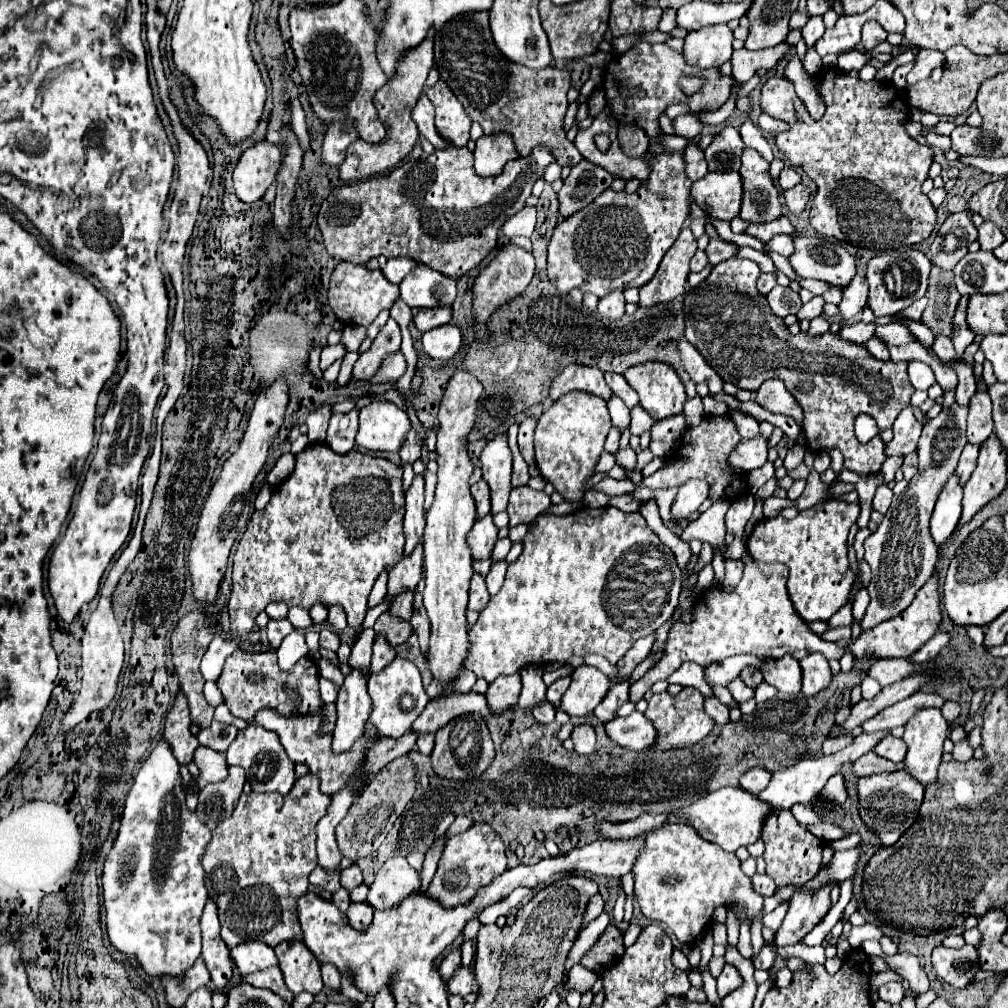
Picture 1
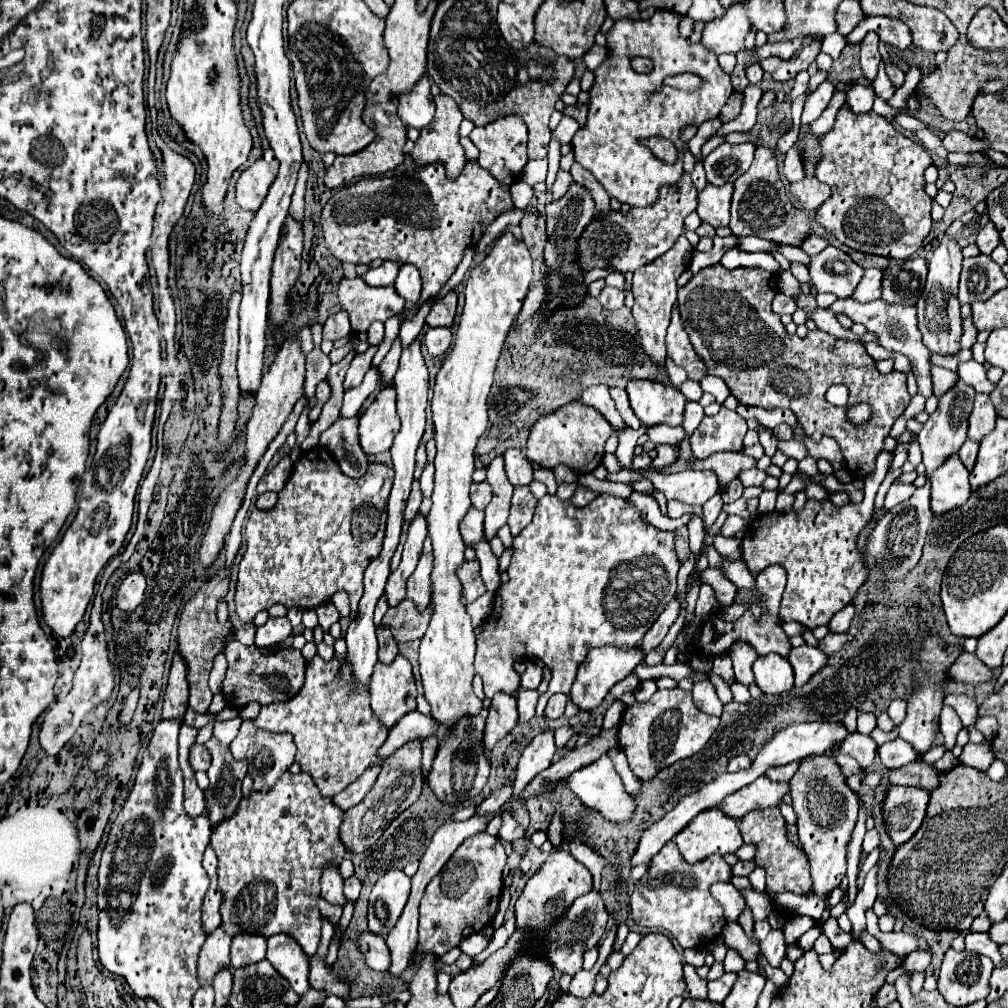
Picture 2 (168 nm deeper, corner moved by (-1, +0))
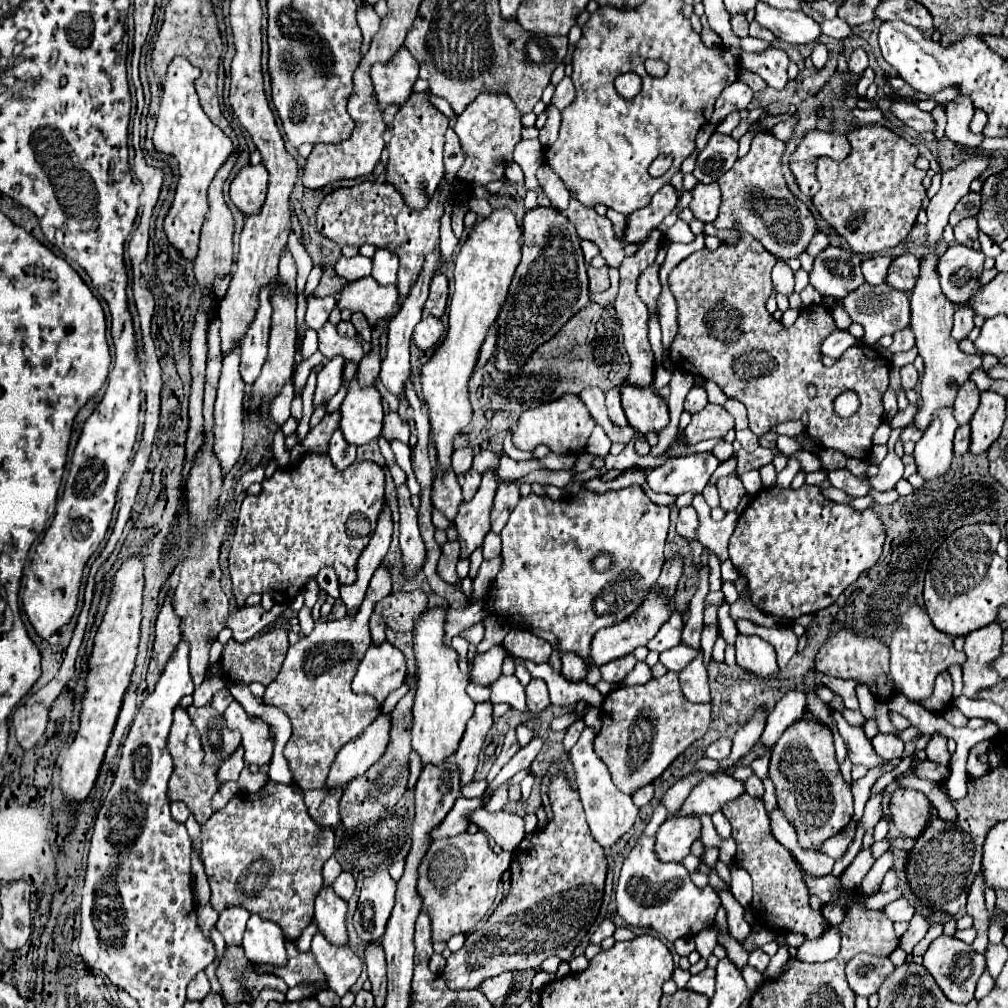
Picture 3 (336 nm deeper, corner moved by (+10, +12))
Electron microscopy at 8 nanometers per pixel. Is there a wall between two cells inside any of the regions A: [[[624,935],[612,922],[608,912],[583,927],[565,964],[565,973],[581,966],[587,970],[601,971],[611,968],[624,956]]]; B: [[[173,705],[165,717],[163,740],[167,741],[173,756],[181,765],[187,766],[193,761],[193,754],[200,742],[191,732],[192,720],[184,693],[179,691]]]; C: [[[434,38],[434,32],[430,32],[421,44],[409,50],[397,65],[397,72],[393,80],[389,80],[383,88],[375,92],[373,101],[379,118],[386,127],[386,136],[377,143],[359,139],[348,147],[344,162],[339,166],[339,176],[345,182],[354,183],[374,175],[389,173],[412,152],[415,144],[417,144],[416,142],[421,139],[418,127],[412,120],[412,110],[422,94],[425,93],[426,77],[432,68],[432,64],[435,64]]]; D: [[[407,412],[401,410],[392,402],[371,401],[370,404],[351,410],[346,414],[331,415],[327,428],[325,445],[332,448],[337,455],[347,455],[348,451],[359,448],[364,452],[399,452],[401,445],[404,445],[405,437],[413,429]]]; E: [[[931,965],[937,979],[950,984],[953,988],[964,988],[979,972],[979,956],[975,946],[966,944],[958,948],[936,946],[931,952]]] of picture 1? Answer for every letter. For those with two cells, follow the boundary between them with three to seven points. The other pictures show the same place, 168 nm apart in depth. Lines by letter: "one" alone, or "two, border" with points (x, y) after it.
A: two, border (611, 921), (583, 954), (579, 960), (579, 965)
B: one
C: one
D: two, border (359, 411), (358, 426), (354, 436), (356, 447)
E: one

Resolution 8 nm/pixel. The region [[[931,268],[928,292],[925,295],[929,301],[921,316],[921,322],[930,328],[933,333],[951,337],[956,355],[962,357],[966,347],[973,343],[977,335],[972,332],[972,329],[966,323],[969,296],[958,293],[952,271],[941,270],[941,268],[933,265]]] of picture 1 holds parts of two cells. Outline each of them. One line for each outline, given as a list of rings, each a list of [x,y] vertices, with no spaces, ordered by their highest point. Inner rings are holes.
[[[932,265],[928,292],[925,295],[929,301],[921,322],[933,333],[951,337],[952,317],[961,298],[954,282],[952,271],[941,270]]]
[[[961,295],[956,310],[954,311],[954,317],[952,317],[951,339],[956,355],[959,357],[963,356],[966,347],[973,343],[973,340],[977,335],[972,332],[968,323],[966,323],[968,301],[969,296]]]

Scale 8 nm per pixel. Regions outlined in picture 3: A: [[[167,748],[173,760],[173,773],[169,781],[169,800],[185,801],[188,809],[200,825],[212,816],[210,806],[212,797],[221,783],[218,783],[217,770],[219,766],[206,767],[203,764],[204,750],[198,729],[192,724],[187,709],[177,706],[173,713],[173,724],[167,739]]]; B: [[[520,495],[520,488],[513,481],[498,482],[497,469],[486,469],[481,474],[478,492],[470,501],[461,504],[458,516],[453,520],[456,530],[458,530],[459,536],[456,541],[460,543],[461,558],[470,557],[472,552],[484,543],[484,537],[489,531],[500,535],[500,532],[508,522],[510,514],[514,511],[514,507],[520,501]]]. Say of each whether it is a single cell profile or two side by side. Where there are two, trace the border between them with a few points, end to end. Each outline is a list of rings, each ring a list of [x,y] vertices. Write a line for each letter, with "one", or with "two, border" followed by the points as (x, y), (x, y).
A: one
B: two, border (499, 483), (494, 492), (490, 513), (491, 530)

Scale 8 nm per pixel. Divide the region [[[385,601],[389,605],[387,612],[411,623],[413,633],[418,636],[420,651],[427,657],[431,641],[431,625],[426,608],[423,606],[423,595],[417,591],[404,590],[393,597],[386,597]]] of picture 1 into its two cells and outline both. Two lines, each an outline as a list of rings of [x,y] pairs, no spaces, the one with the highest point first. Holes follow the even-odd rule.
[[[404,590],[393,597],[386,597],[389,609],[387,612],[392,616],[400,617],[401,620],[411,621],[414,613],[414,594],[415,591]]]
[[[417,591],[414,594],[414,613],[410,623],[413,633],[418,636],[420,651],[422,655],[427,657],[431,641],[431,625],[426,608],[423,606],[423,595]]]

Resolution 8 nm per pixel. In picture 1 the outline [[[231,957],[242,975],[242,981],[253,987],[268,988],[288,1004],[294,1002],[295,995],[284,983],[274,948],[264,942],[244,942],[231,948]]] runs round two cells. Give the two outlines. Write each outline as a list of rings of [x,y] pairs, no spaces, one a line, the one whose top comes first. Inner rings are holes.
[[[250,941],[238,944],[231,948],[231,957],[233,965],[238,968],[242,977],[259,970],[279,967],[274,948],[264,942]]]
[[[280,967],[259,970],[259,972],[242,977],[241,980],[247,984],[252,984],[253,987],[268,988],[268,991],[274,992],[275,995],[286,1000],[288,1004],[294,1002],[295,995],[284,983],[284,975]]]

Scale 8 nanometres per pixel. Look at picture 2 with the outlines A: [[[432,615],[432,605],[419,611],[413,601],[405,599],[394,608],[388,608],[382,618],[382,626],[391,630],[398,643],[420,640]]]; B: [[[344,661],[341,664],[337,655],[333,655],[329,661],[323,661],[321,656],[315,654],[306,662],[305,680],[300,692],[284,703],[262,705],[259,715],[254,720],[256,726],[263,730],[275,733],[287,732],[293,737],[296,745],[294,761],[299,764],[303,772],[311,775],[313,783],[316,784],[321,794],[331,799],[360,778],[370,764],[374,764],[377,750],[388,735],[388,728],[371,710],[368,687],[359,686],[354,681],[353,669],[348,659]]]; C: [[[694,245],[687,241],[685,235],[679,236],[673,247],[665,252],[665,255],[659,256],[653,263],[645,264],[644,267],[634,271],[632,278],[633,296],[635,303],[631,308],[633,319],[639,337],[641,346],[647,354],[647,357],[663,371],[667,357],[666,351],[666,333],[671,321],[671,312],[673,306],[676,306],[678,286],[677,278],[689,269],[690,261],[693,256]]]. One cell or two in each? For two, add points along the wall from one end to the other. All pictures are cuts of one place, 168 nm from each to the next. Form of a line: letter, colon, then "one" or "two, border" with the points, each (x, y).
A: one
B: one
C: one

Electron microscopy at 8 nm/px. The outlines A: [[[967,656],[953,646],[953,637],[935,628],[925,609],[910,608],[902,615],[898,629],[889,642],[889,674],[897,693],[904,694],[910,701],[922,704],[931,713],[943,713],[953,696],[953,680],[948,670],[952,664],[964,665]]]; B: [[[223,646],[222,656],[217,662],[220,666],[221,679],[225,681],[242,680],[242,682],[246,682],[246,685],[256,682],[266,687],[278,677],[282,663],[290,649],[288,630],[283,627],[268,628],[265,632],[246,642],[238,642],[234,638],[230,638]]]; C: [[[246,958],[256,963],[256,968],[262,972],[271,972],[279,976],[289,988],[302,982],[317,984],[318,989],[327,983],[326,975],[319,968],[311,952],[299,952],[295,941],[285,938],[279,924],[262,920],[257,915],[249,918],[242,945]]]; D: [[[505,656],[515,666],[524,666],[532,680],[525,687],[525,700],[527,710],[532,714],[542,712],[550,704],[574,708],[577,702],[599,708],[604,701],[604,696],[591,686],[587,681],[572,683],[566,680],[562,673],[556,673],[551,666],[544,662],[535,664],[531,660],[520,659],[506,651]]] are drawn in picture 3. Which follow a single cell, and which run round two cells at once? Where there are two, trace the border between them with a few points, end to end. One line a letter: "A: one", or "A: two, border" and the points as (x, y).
A: two, border (945, 671), (934, 680), (934, 687), (931, 693), (920, 703)
B: one
C: two, border (287, 940), (285, 944), (287, 957), (285, 964), (275, 966), (267, 963), (256, 963)
D: two, border (532, 679), (540, 678), (545, 683), (551, 703)

